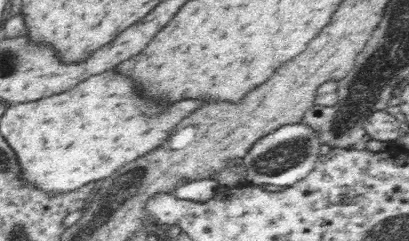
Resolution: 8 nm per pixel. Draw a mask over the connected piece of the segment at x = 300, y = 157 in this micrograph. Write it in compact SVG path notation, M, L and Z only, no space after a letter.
M303 121L298 124L284 124L252 146L250 153L243 159L242 166L246 168L244 181L260 186L293 186L314 170L318 158L321 157L321 145L318 132L314 132Z

